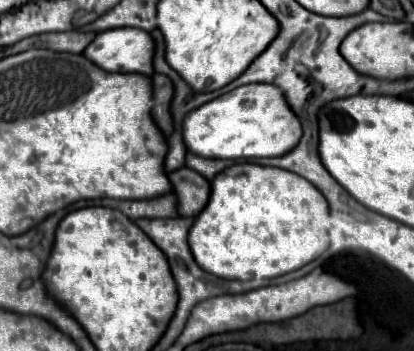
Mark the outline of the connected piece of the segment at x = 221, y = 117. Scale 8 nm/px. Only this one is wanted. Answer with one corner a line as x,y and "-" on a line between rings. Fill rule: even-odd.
270,83
242,85
186,115
186,147
208,159
252,159
278,157
294,149
302,139
302,121
288,105
282,89

